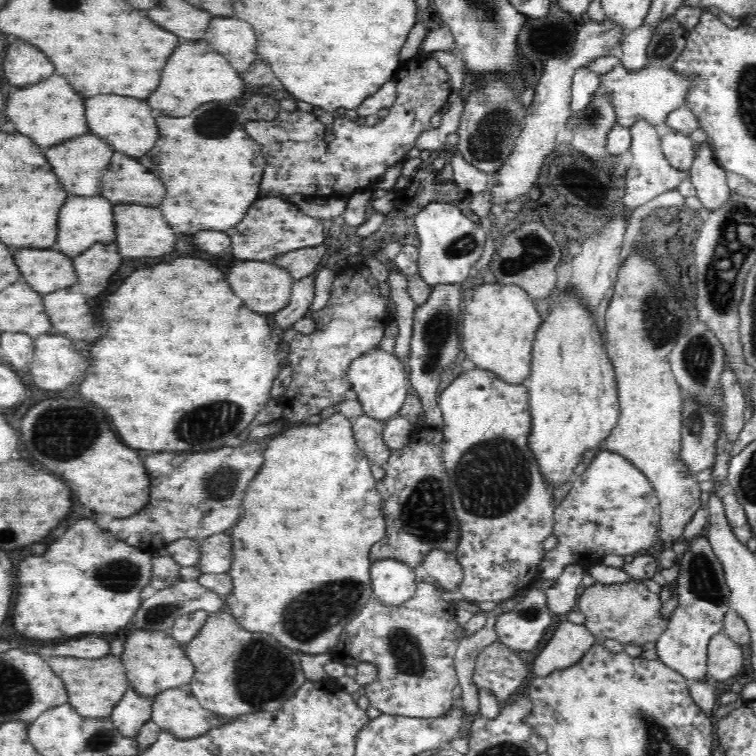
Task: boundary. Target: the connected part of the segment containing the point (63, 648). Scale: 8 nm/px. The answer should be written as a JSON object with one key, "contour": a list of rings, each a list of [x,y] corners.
{"contour":[[[90,635],[90,638],[80,638],[80,640],[68,640],[60,646],[54,646],[54,648],[48,648],[48,646],[42,646],[40,648],[40,654],[42,656],[56,655],[70,655],[74,654],[77,657],[95,659],[104,656],[106,653],[110,653],[109,642],[100,638],[98,635]]]}

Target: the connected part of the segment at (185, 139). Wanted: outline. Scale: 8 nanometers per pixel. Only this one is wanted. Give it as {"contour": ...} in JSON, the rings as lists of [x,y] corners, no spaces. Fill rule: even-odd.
{"contour":[[[214,100],[198,106],[190,116],[184,118],[154,118],[158,128],[158,140],[154,144],[156,152],[148,154],[142,160],[146,160],[148,170],[158,172],[158,178],[166,186],[166,196],[160,202],[160,212],[172,226],[172,230],[178,230],[180,234],[195,234],[199,230],[212,229],[225,231],[236,225],[246,209],[262,196],[258,183],[265,159],[260,145],[244,132],[242,120],[246,118],[240,118],[242,114],[242,106],[238,106],[234,100]]]}

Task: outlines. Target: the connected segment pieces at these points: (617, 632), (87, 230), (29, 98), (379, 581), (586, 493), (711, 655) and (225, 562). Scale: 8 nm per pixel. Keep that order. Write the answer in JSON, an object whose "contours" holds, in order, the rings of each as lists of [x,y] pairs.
{"contours":[[[[639,579],[625,583],[608,584],[596,581],[591,586],[584,587],[575,598],[579,610],[584,614],[585,627],[599,640],[612,639],[618,643],[634,643],[644,645],[656,643],[662,634],[662,620],[658,620],[658,596],[648,592],[646,584]]],[[[68,196],[58,210],[58,230],[52,248],[72,258],[94,243],[114,242],[114,219],[111,202],[100,196]]],[[[56,74],[48,76],[44,82],[10,90],[2,114],[16,132],[30,136],[38,146],[54,146],[66,138],[86,134],[86,124],[82,124],[82,100],[70,88],[70,84],[66,84],[66,80]]],[[[394,558],[374,560],[370,574],[373,596],[380,597],[386,605],[407,601],[415,593],[420,578],[416,568]]],[[[599,449],[589,463],[578,472],[572,480],[572,488],[564,500],[554,507],[553,534],[558,545],[546,552],[539,565],[539,575],[544,580],[559,577],[564,565],[580,563],[587,567],[590,563],[599,562],[605,554],[634,556],[644,553],[655,544],[660,544],[657,535],[659,517],[659,500],[651,482],[626,457],[610,449]]],[[[721,631],[706,643],[706,672],[717,681],[738,677],[744,673],[742,646]]],[[[216,533],[201,539],[198,565],[202,573],[227,573],[231,563],[231,538],[224,533]]]]}

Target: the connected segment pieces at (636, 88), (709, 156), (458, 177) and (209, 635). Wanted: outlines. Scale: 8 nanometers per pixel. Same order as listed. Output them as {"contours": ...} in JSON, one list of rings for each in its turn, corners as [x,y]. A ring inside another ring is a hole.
{"contours":[[[[620,45],[616,46],[608,55],[618,58],[618,66],[603,75],[599,75],[598,86],[591,94],[590,101],[605,98],[605,101],[609,102],[611,108],[613,108],[615,122],[625,127],[628,127],[638,117],[642,117],[648,123],[658,127],[659,131],[663,131],[665,116],[680,105],[683,106],[683,94],[687,93],[687,86],[694,82],[691,82],[689,78],[674,74],[669,68],[662,69],[648,66],[642,68],[642,70],[636,70],[636,72],[626,72],[621,67],[620,58],[622,58],[622,54],[620,54]]],[[[708,141],[693,142],[694,160],[688,168],[689,179],[696,187],[697,198],[707,210],[719,207],[729,195],[725,170],[718,164]]],[[[451,149],[452,157],[449,158],[450,166],[454,170],[455,184],[460,186],[458,189],[468,194],[484,192],[488,184],[487,173],[482,172],[479,168],[469,164],[463,157],[460,151]]],[[[225,607],[207,613],[201,627],[194,638],[183,644],[185,653],[194,667],[186,688],[204,708],[214,714],[238,716],[256,710],[271,711],[277,709],[279,704],[287,696],[290,696],[290,692],[300,688],[306,680],[296,654],[292,654],[288,648],[274,642],[274,638],[270,638],[262,632],[245,630],[235,617],[228,610],[225,610]]]]}

